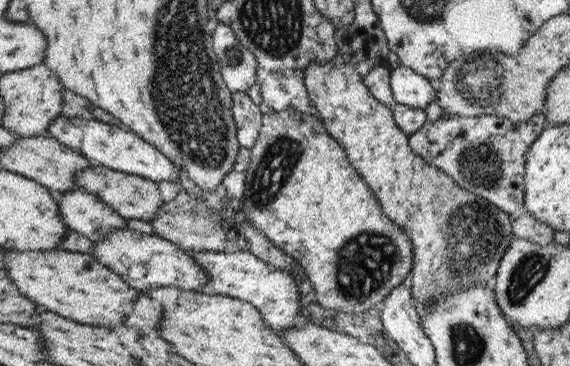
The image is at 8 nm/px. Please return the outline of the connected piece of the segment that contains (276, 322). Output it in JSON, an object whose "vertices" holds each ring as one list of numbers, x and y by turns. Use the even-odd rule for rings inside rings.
{"vertices":[[246,250,186,252,208,276,205,286,207,291,252,304,266,322,266,326,270,326,272,330,280,330,280,326,282,330,294,327,302,321,297,286,288,272,270,266]]}

